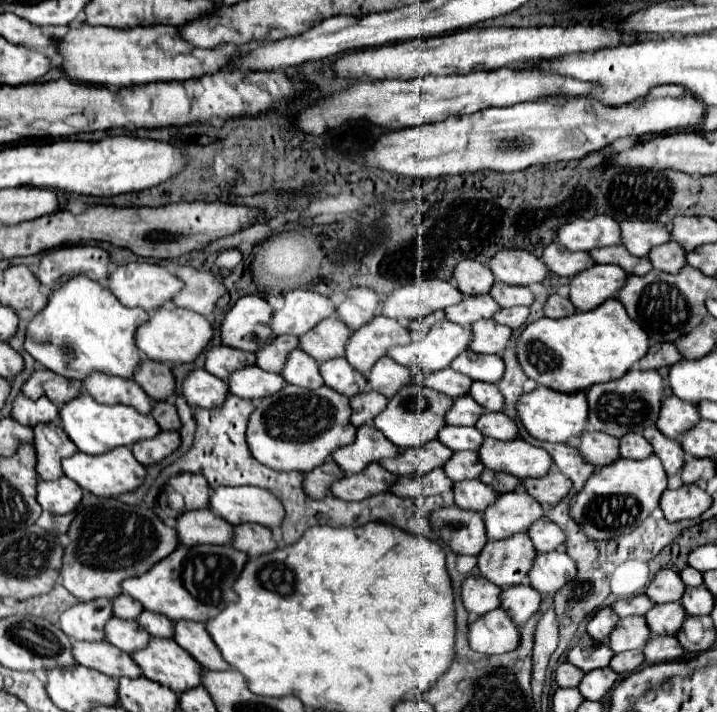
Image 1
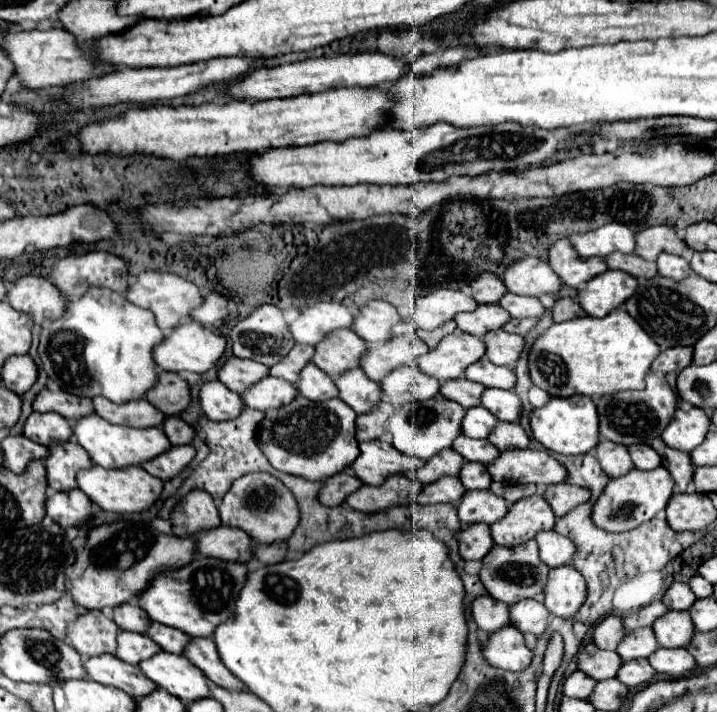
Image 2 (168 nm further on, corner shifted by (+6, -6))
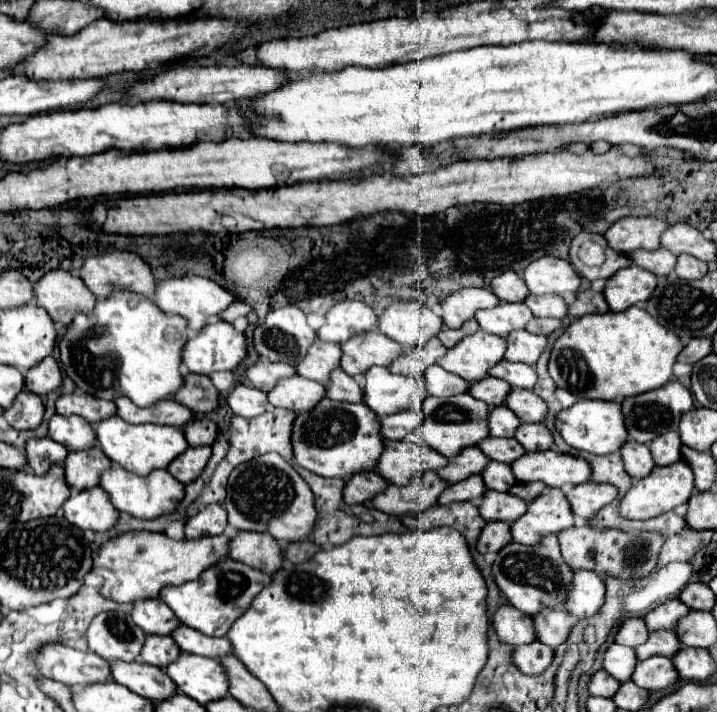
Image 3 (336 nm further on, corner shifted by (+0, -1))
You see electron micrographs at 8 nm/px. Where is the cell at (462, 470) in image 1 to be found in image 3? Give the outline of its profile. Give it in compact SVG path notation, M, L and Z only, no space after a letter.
M491 460L483 472L481 472L481 478L485 482L485 486L489 490L497 490L497 492L507 492L509 486L513 486L513 482L517 482L513 478L513 472L509 470L509 464L503 464L503 462L495 462Z

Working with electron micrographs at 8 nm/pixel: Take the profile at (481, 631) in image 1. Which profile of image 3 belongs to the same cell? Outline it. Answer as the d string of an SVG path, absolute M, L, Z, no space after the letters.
M539 640L513 648L513 664L529 676L541 674L541 670L545 670L551 664L551 660L553 660L553 650L541 644Z

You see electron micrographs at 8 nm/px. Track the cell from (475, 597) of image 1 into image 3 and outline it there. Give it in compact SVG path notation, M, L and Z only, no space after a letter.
M503 604L503 606L499 606L495 610L493 626L495 626L495 632L497 632L499 640L507 642L511 646L529 644L529 642L533 642L537 638L535 630L533 630L531 616L515 610L509 604Z

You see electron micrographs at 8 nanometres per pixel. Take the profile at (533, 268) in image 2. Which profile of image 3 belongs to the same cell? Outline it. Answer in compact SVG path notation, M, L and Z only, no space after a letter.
M543 256L531 262L523 270L523 282L531 294L563 294L575 292L581 284L581 278L567 260Z

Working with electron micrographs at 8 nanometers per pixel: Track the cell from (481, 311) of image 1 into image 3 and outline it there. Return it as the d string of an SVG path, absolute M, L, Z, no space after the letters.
M501 300L499 306L495 308L485 308L475 312L475 320L479 322L479 328L497 336L505 336L513 330L521 330L531 318L533 314L529 314L529 308L523 302L511 304Z

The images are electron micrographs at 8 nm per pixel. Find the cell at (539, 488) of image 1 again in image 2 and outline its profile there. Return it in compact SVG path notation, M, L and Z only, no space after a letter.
M559 483L559 485L547 487L545 499L549 501L555 515L563 517L563 515L567 515L567 511L571 511L577 505L589 501L591 491L587 491L583 487L577 487L577 485L571 485L571 483Z

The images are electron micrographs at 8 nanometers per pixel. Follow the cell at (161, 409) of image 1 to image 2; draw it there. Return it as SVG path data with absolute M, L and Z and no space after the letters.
M167 417L163 423L163 429L165 429L165 435L169 437L171 445L191 445L193 443L195 429L179 417Z

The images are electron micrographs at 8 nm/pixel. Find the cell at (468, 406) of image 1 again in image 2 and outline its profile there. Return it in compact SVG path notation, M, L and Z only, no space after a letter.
M473 407L467 409L467 415L463 419L463 435L473 439L487 439L487 435L493 431L497 419L487 411L485 407Z

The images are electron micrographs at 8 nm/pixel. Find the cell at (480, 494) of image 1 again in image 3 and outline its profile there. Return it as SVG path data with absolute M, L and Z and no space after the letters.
M485 490L479 504L479 514L487 522L493 522L493 520L513 522L525 510L527 510L527 502L523 502L521 498L513 498L507 492L495 492L495 490Z

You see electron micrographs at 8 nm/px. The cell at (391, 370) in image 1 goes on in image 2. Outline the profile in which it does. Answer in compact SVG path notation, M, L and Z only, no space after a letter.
M401 367L391 371L381 381L381 389L391 397L393 405L405 405L411 401L425 401L439 393L441 383L435 377L425 375L419 367Z

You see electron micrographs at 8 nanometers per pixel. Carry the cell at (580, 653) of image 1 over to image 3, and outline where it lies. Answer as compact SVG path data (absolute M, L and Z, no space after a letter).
M611 644L605 650L603 656L603 668L617 678L619 682L625 682L631 678L633 670L635 670L637 658L635 658L635 650L629 646L619 646L619 644Z

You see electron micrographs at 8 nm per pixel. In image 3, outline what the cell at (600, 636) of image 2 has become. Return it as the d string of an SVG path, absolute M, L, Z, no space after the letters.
M641 618L623 620L623 624L619 626L619 630L615 634L617 644L625 644L625 646L631 646L631 648L639 646L647 638L649 638L649 630L647 630L647 626L645 626L645 622Z

